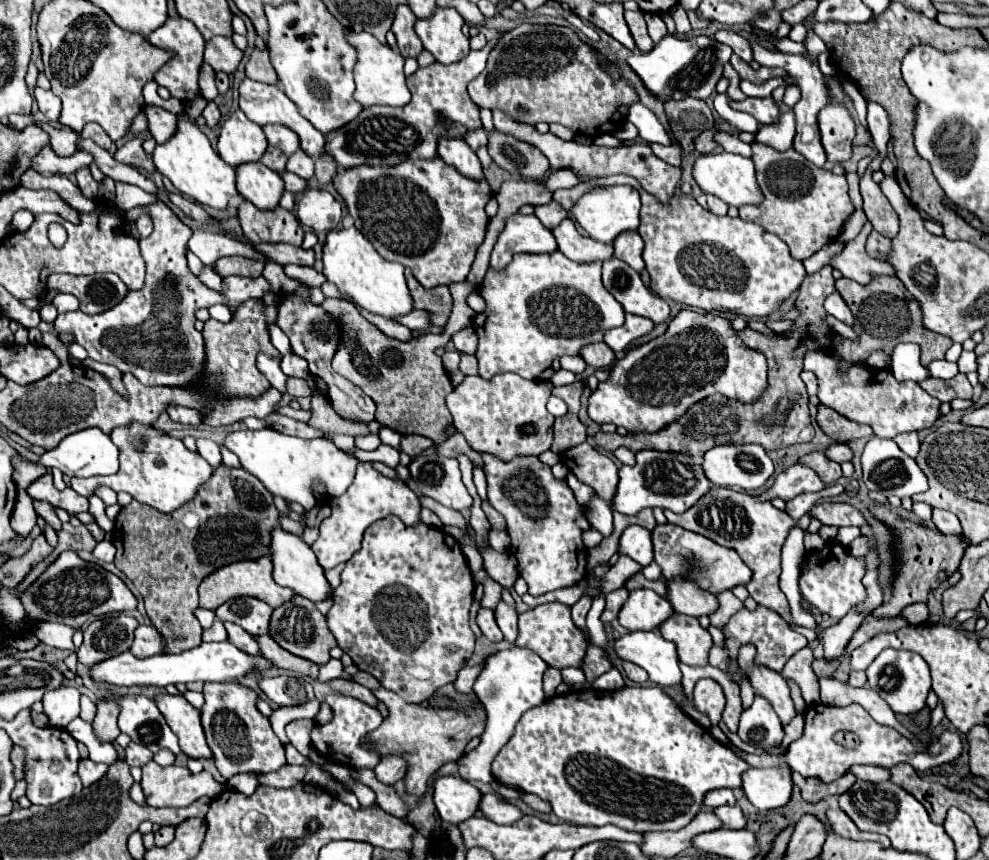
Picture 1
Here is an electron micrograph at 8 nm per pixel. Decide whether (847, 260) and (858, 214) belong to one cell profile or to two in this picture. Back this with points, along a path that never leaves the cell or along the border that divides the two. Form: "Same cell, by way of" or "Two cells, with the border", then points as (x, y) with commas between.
Two cells, with the border (845, 244), (848, 241), (854, 240), (860, 234), (860, 231), (862, 231), (862, 228), (868, 221)

